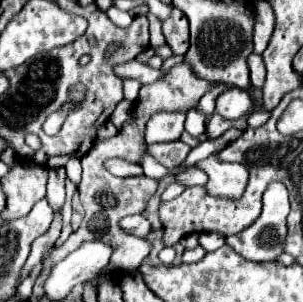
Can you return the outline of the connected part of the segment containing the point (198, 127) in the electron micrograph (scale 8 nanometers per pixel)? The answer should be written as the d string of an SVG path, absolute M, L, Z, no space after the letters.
M197 109L189 111L187 119L185 119L185 131L189 135L193 135L193 137L199 137L205 131L205 123L207 123L207 119L203 119Z

